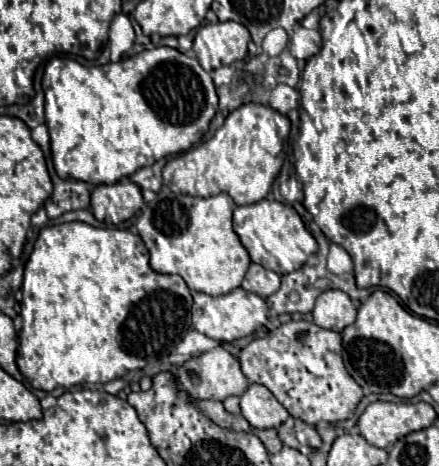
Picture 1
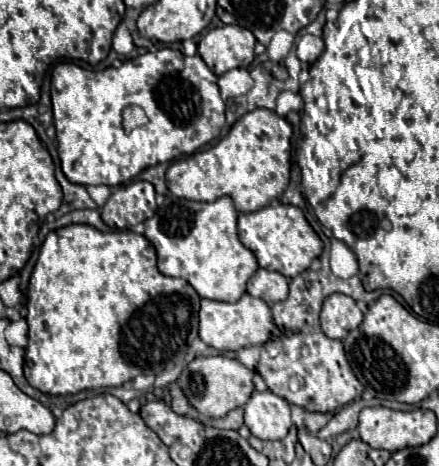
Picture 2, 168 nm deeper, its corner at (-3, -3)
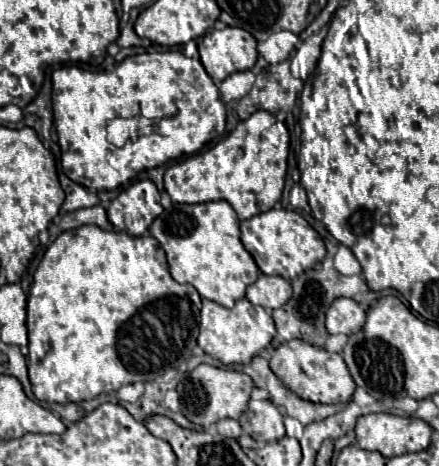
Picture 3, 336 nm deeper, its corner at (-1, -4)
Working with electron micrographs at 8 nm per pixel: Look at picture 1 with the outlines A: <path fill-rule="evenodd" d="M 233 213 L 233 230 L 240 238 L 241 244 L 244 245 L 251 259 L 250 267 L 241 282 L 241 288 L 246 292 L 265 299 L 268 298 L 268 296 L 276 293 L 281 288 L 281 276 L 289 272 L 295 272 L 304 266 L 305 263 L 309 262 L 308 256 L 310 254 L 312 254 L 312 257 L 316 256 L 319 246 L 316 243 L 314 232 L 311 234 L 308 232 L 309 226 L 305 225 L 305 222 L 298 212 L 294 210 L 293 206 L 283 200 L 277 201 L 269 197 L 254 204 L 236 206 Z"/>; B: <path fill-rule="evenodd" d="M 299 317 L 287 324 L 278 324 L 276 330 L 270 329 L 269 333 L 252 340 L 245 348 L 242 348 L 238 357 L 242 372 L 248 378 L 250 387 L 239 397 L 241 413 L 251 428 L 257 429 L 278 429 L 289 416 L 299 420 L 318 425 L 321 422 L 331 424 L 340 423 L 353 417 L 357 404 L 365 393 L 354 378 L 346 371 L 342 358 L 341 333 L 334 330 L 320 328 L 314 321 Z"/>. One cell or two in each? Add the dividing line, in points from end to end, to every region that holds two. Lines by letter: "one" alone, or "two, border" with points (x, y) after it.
A: two, border (251, 263), (259, 263), (275, 271), (280, 277)
B: two, border (250, 383), (261, 383), (291, 415)

